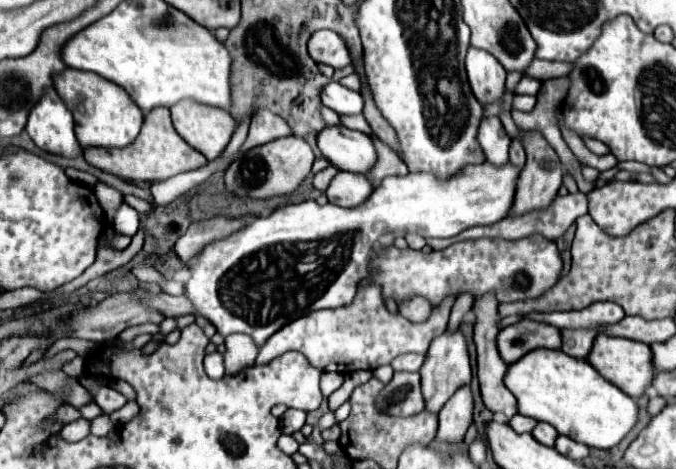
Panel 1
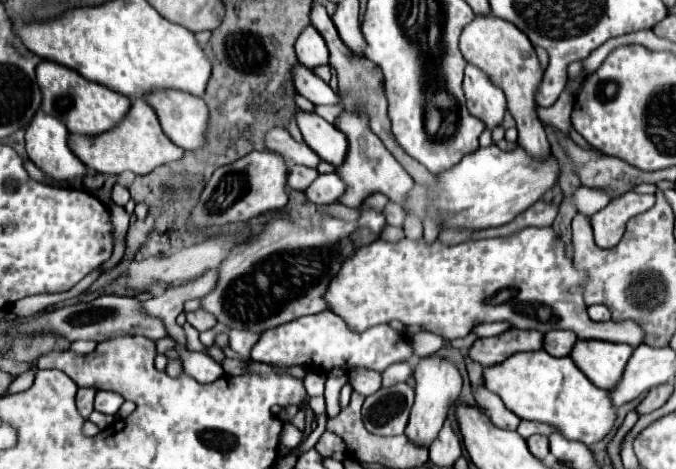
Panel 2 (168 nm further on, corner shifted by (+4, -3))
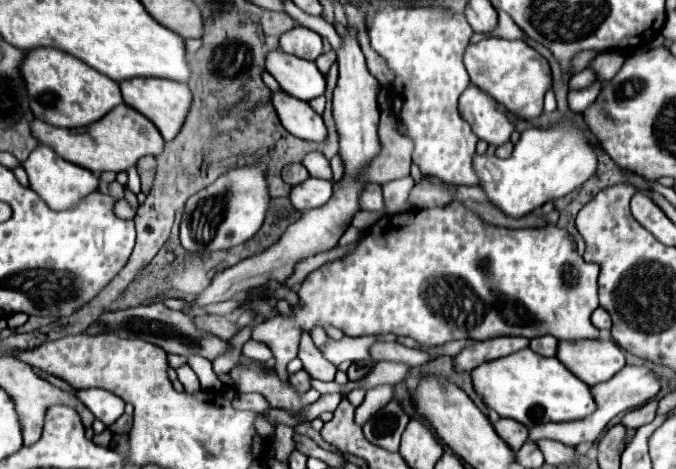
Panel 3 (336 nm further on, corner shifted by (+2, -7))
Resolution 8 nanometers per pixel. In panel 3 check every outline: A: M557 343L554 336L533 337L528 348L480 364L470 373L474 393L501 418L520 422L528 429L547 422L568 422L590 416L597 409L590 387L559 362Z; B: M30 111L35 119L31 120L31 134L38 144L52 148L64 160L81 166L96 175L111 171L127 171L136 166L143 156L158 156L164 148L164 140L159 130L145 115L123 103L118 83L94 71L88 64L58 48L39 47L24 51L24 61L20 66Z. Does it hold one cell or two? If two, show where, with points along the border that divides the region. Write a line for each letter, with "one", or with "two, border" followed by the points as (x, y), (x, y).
A: two, border (528, 347), (540, 355), (555, 357)
B: two, border (122, 103), (113, 107), (95, 122), (76, 128), (59, 127), (37, 117), (35, 118)

